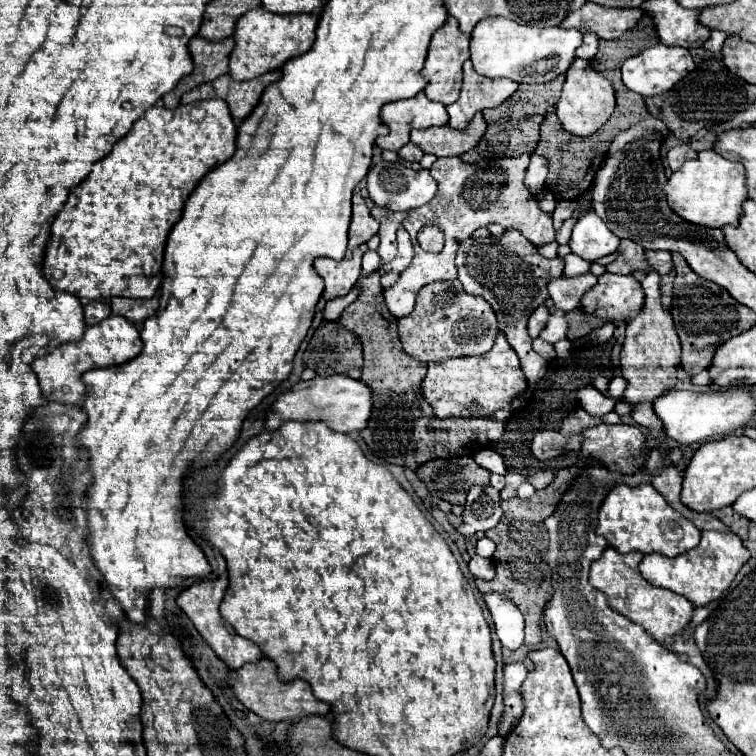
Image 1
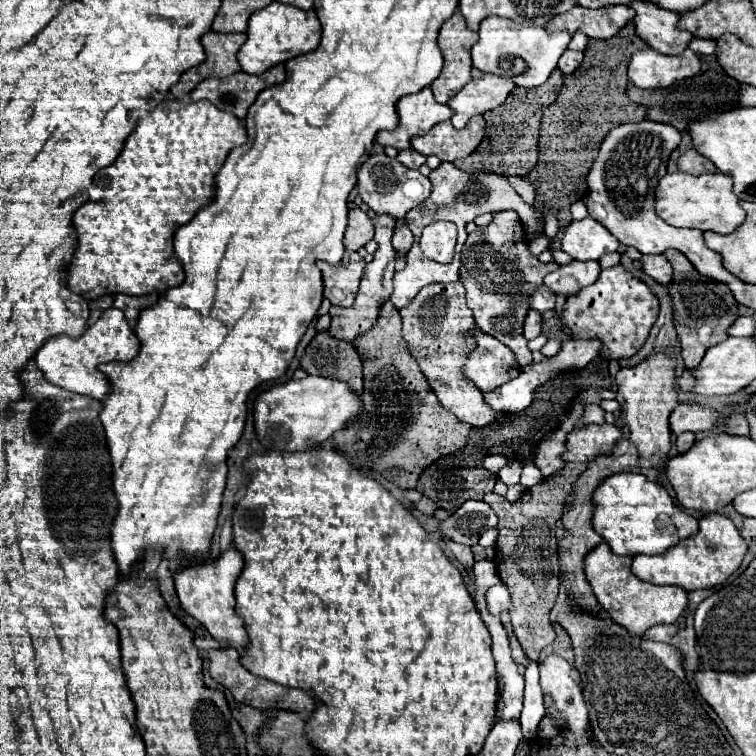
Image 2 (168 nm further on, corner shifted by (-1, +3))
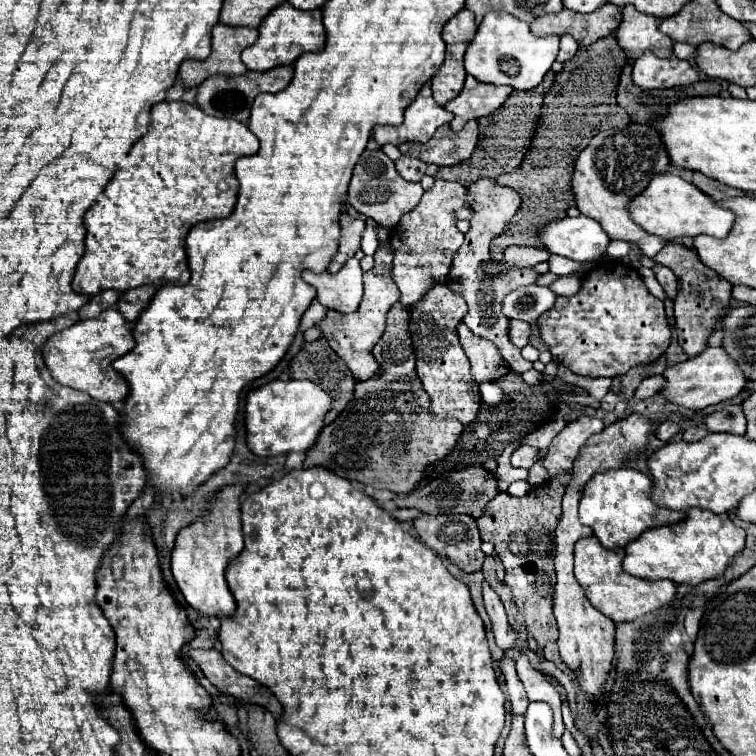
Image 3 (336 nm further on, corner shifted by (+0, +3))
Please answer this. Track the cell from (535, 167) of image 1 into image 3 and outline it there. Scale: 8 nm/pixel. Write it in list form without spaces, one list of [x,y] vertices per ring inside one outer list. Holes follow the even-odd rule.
[[[479,179],[475,183],[471,183],[469,187],[471,191],[471,209],[475,211],[473,219],[471,219],[471,229],[465,233],[465,243],[461,245],[461,249],[457,251],[457,255],[453,257],[453,265],[449,271],[449,279],[447,285],[451,287],[451,291],[457,291],[465,297],[469,311],[463,317],[463,323],[479,337],[485,337],[489,341],[493,341],[501,353],[501,357],[509,363],[509,367],[517,373],[525,373],[531,369],[531,361],[525,361],[521,357],[521,349],[517,345],[511,343],[509,339],[509,319],[503,315],[501,305],[503,305],[503,297],[509,291],[515,291],[521,285],[533,285],[541,273],[537,273],[533,267],[509,267],[509,271],[503,271],[499,275],[487,275],[483,271],[483,265],[487,261],[491,261],[489,255],[489,245],[495,237],[503,235],[507,231],[507,225],[511,223],[513,215],[517,213],[519,205],[521,205],[521,195],[507,185],[499,185],[495,179]]]

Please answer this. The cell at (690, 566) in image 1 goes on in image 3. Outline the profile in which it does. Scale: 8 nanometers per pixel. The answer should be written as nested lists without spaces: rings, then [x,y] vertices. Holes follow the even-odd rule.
[[[687,509],[687,523],[683,527],[661,527],[659,531],[647,531],[643,539],[635,539],[635,543],[629,543],[625,547],[625,559],[623,569],[629,575],[643,577],[643,579],[671,579],[677,585],[699,585],[709,579],[717,579],[725,573],[727,565],[733,561],[737,553],[745,549],[745,531],[737,527],[727,513],[713,513],[709,509]]]

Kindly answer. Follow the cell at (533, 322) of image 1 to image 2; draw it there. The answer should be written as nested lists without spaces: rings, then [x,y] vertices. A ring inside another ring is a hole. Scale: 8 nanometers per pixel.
[[[528,311],[526,319],[524,319],[524,337],[530,341],[534,337],[538,337],[542,331],[542,315],[538,315],[536,311]]]

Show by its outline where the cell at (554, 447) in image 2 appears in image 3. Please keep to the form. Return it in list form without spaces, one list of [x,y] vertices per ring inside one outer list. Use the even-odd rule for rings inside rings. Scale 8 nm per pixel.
[[[543,457],[529,469],[529,485],[533,485],[533,487],[537,487],[539,483],[545,483],[549,479],[549,473],[547,473],[547,469],[543,467]]]

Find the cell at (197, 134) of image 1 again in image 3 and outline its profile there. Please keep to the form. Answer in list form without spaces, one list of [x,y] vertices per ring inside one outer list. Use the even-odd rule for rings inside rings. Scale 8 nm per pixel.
[[[161,101],[153,105],[149,131],[131,147],[127,163],[111,177],[95,205],[85,211],[85,253],[77,263],[73,291],[93,297],[105,289],[123,293],[141,285],[185,285],[189,281],[189,265],[185,257],[185,237],[189,229],[201,221],[227,217],[233,211],[239,187],[233,165],[239,157],[257,153],[257,149],[257,137],[247,125],[235,119],[207,115],[185,101]]]

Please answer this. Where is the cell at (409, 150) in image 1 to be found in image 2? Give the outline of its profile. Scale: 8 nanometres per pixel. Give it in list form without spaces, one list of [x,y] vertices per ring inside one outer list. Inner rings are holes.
[[[414,149],[400,151],[396,159],[398,159],[404,167],[408,167],[408,169],[418,169],[420,165],[424,165],[424,163],[426,163],[426,157],[424,157],[424,155],[420,155],[420,153],[418,153],[418,151],[414,151]]]

